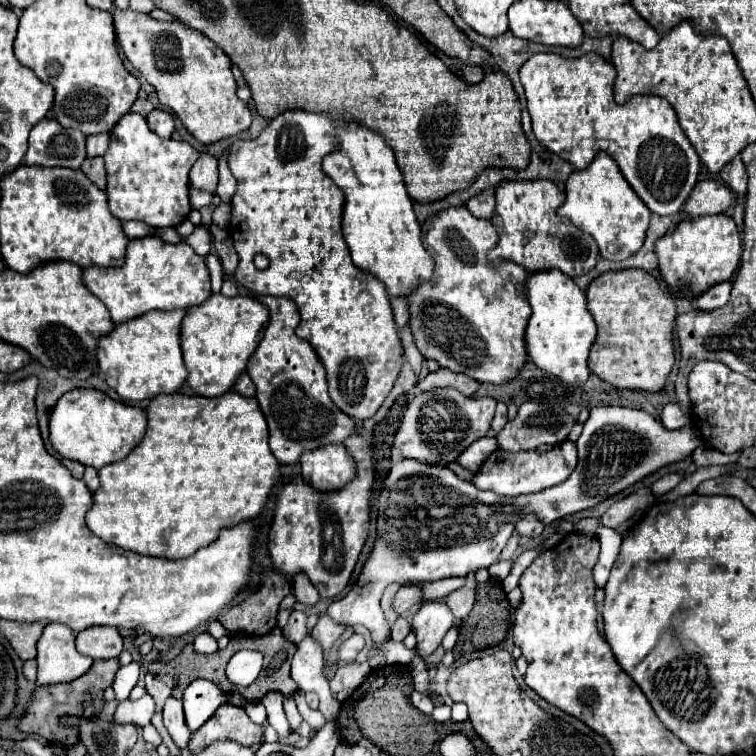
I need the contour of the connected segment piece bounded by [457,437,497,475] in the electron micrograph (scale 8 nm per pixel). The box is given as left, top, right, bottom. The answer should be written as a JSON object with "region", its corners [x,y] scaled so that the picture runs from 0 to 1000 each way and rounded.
{"region":[[[639,578],[634,583],[628,583],[623,591],[618,591],[607,604],[604,604],[604,612],[623,623],[626,628],[636,620],[636,615],[642,612],[642,607],[657,594],[657,583],[655,578]]]}

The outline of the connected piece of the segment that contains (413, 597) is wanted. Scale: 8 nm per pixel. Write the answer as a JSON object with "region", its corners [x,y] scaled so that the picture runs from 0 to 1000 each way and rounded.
{"region":[[[530,776],[520,792],[520,803],[528,813],[533,813],[536,808],[541,808],[544,803],[549,803],[552,798],[560,795],[560,779],[557,776]]]}

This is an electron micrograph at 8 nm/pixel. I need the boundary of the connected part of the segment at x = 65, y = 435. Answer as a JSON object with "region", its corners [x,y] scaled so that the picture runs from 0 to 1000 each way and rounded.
{"region":[[[97,515],[75,530],[65,554],[67,586],[75,599],[89,607],[104,610],[134,620],[144,612],[160,610],[176,597],[194,567],[194,546],[184,538],[173,538],[157,530],[149,530],[142,520],[128,515]]]}

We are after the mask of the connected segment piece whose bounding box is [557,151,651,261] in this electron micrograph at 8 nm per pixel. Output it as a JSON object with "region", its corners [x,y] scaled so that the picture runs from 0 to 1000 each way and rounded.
{"region":[[[795,200],[776,224],[758,226],[753,231],[747,242],[747,269],[737,276],[737,284],[779,308],[790,319],[792,337],[798,343],[824,345],[848,329],[861,282],[853,276],[853,269],[843,261],[843,255],[837,255],[816,216]]]}

